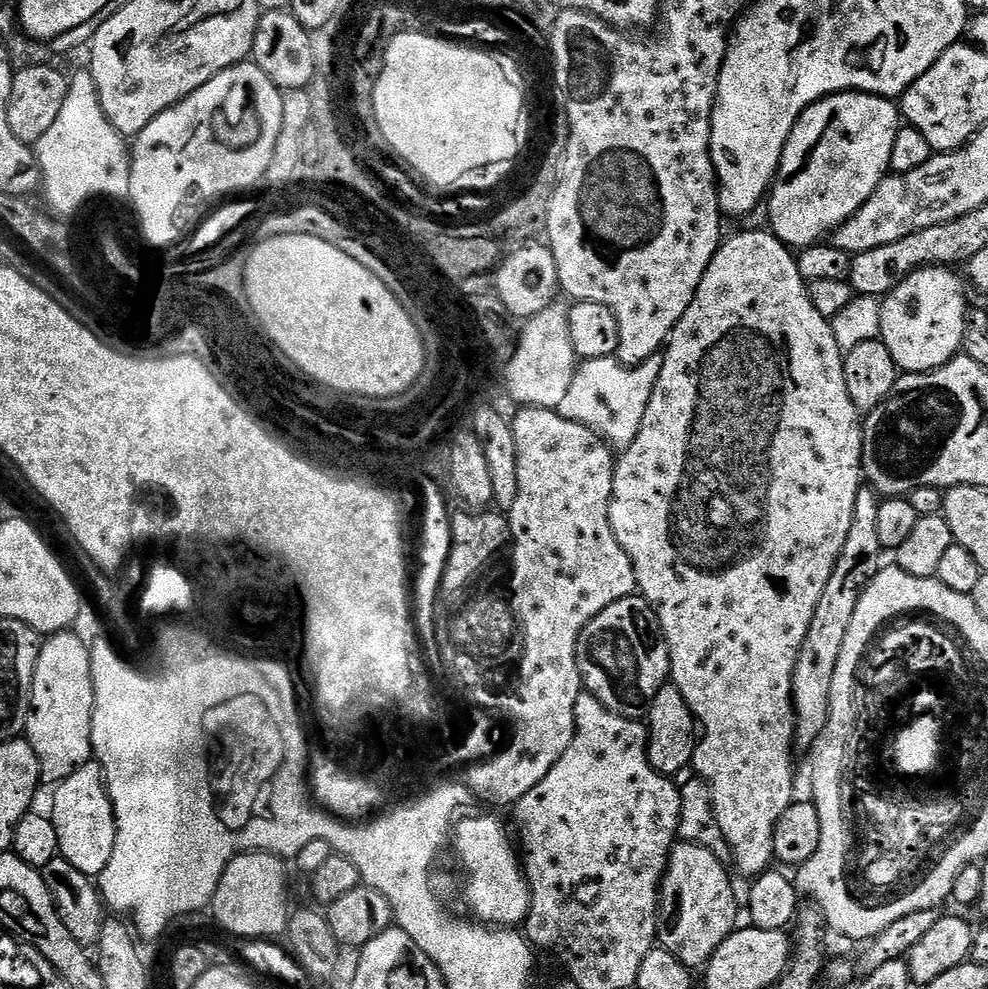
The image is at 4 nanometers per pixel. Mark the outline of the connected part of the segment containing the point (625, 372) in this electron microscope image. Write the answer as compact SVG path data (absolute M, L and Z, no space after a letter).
M660 354L631 366L611 356L583 361L570 382L570 390L566 390L562 398L558 409L560 416L594 430L613 449L628 448L630 442L638 438L638 426L642 426L642 418L646 418L646 406L650 406L650 394L654 394L658 374L662 374L663 361Z

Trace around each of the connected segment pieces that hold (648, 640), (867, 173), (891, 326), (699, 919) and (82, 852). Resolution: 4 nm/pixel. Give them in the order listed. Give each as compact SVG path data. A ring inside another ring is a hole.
M639 594L606 606L598 618L584 627L576 643L576 661L583 687L614 714L643 721L652 709L652 700L669 683L670 650L654 610Z
M835 92L832 96L822 98L814 102L805 112L800 115L794 130L790 130L790 138L782 150L780 168L776 171L776 178L772 181L771 189L766 197L766 207L768 210L768 224L773 236L778 237L783 244L787 244L793 250L803 250L811 244L821 243L825 238L831 237L840 225L844 224L854 213L862 207L874 194L874 190L885 176L890 172L890 154L894 154L894 138L898 138L898 130L902 126L900 109L887 96L875 96L869 92Z
M925 266L916 269L901 280L900 285L883 297L880 306L879 339L883 340L886 350L890 350L890 358L894 358L897 369L901 373L932 372L948 364L961 351L966 319L964 308L965 281L955 276L948 266Z
M680 842L672 849L664 883L660 885L658 944L689 970L703 969L718 946L738 927L733 877L726 869L724 862L700 845Z
M94 760L83 764L55 787L50 815L58 833L61 859L87 876L99 877L109 865L116 841L116 815L108 796L100 766Z

